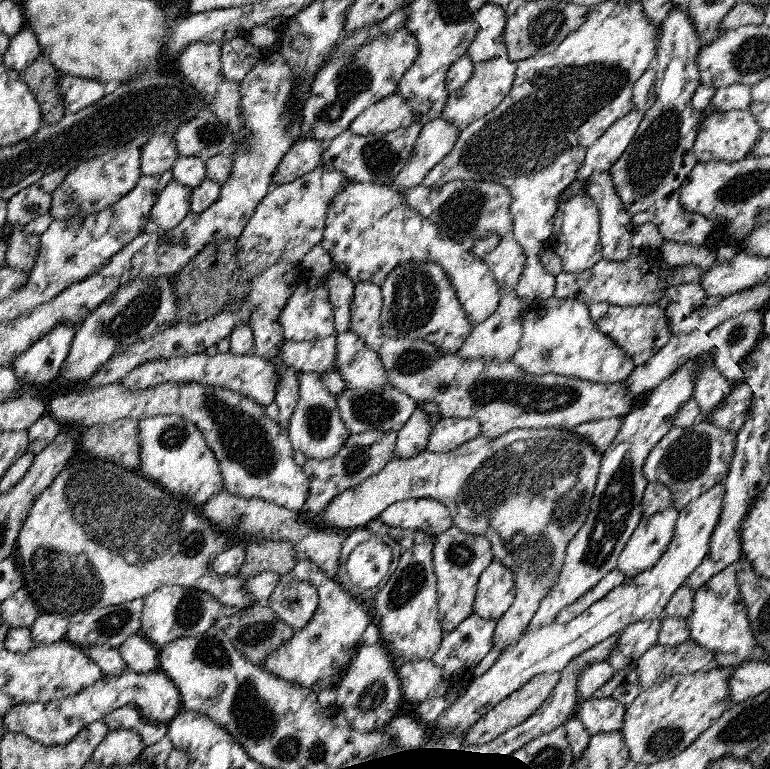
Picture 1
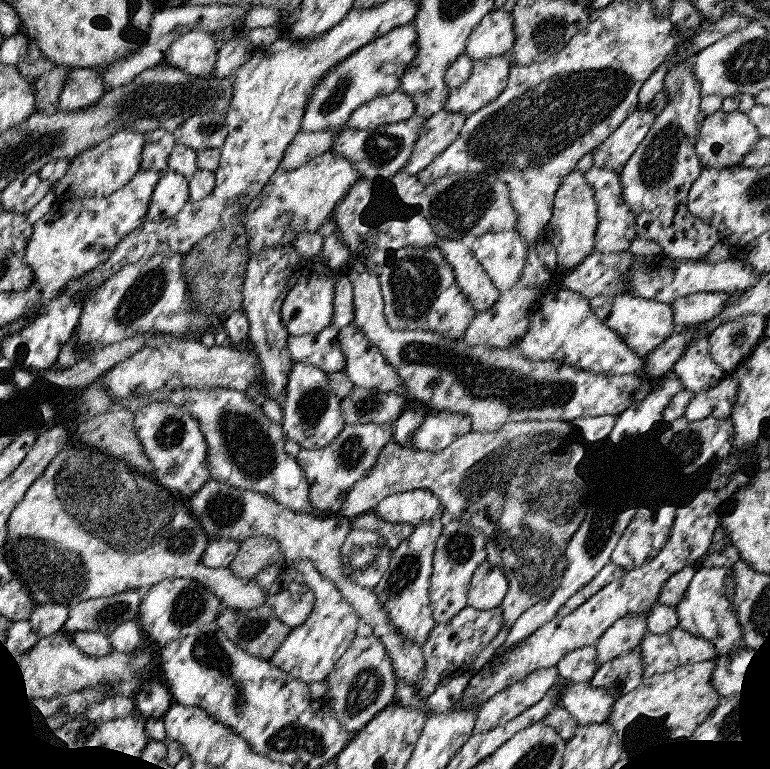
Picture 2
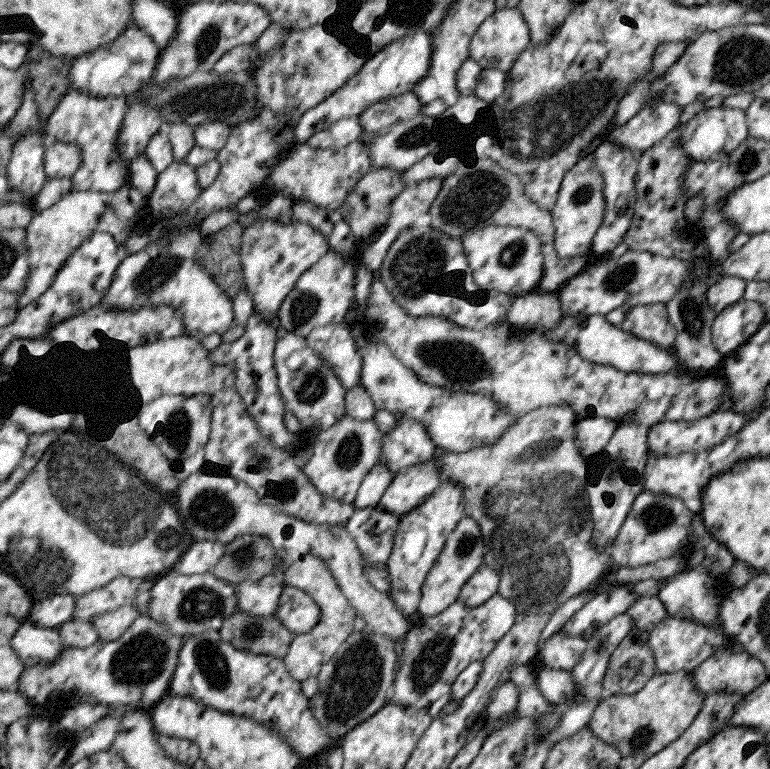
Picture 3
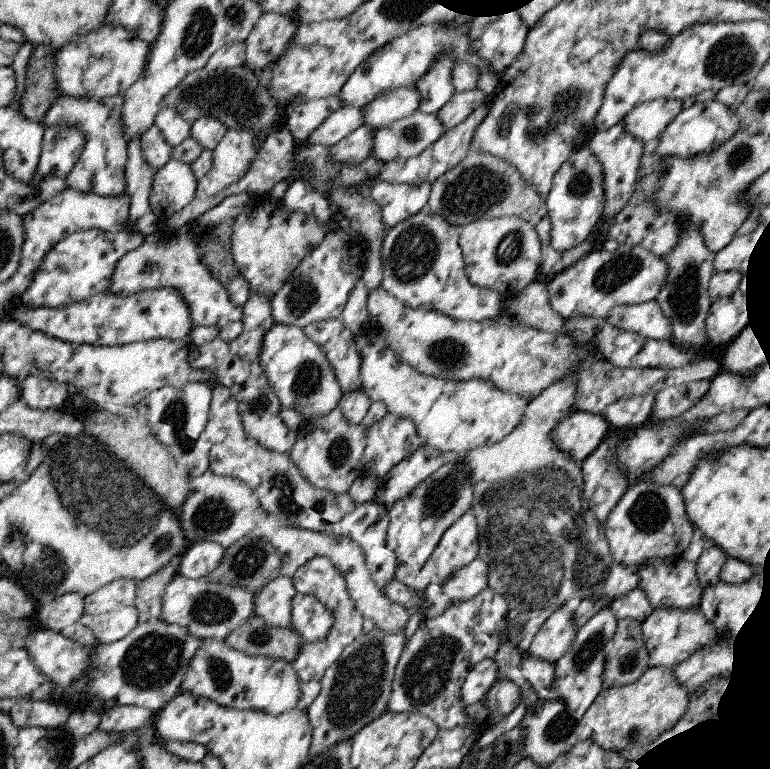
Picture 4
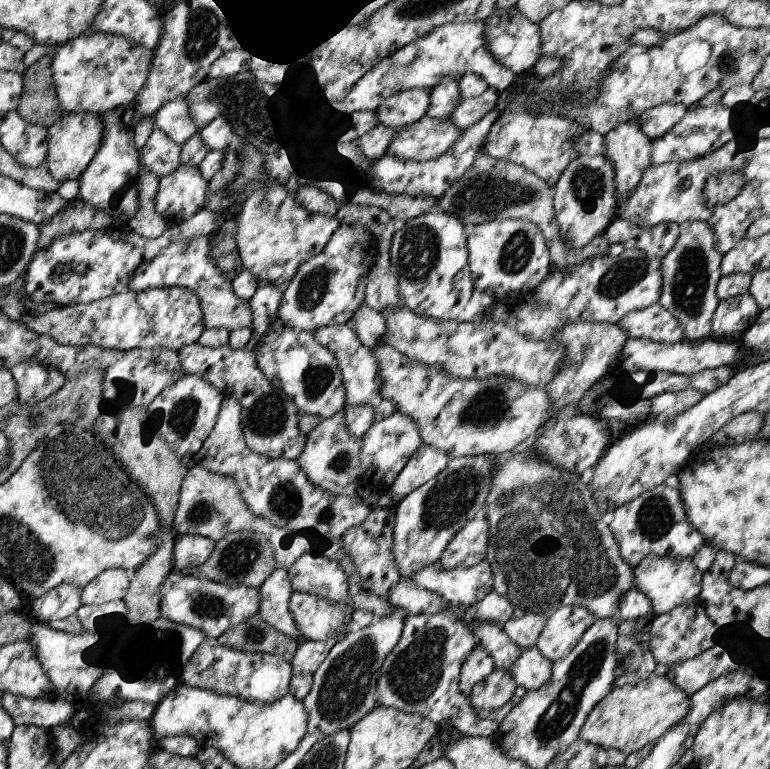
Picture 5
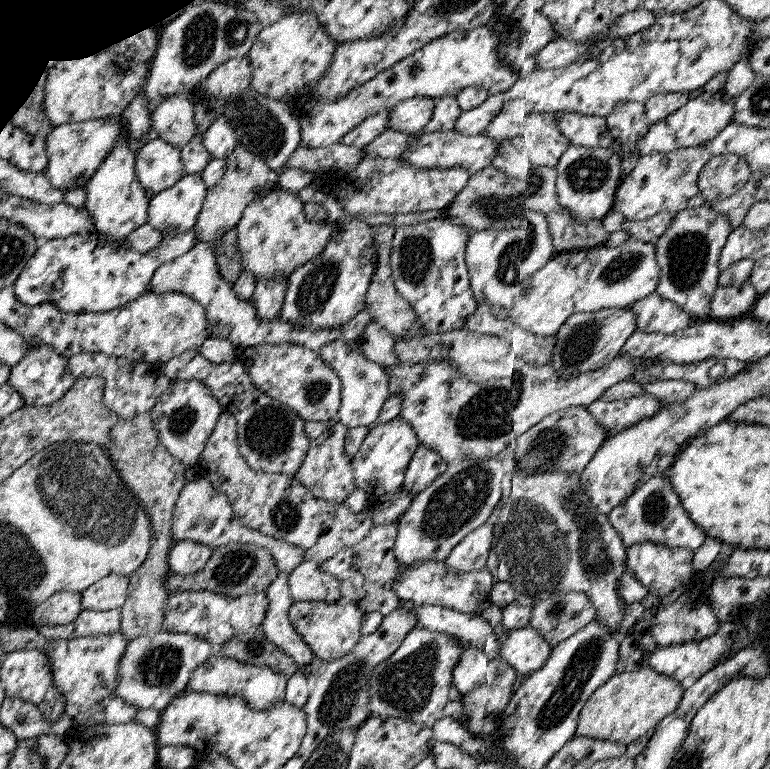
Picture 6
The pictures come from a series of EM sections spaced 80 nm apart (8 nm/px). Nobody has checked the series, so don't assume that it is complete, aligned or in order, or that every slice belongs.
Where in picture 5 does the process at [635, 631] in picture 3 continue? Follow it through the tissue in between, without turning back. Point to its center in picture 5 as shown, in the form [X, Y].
[634, 663]

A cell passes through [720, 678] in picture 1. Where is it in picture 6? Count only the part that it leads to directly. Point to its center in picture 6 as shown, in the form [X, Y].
[633, 703]

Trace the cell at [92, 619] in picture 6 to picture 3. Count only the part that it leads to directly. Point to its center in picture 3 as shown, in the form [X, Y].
[111, 627]

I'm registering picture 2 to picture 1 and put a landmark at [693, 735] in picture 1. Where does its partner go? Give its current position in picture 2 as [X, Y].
[688, 729]

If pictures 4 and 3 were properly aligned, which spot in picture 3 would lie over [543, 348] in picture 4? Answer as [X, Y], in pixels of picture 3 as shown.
[549, 352]

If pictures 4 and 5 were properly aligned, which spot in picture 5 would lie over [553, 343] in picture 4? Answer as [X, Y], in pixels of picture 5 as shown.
[559, 347]

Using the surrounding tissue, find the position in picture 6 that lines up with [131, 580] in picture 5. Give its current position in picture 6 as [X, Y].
[130, 590]

